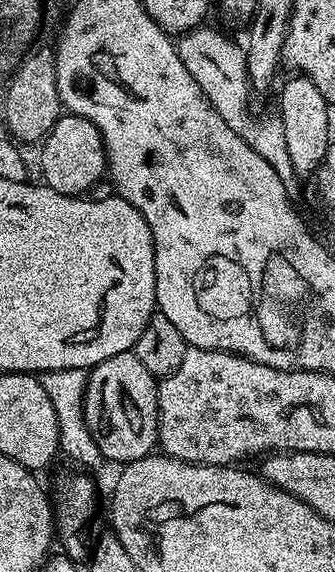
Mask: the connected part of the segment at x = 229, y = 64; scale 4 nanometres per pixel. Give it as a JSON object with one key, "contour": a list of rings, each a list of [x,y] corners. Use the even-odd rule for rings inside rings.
{"contour":[[[199,25],[194,30],[177,36],[178,56],[180,61],[184,61],[184,69],[188,69],[188,73],[192,73],[192,78],[196,80],[196,85],[204,89],[204,97],[212,101],[216,113],[220,113],[220,117],[228,121],[228,129],[235,131],[249,147],[256,149],[256,153],[260,153],[260,157],[264,157],[264,161],[268,161],[268,165],[276,169],[281,179],[289,180],[292,172],[288,145],[284,145],[284,125],[281,118],[271,113],[263,119],[254,119],[250,112],[252,88],[243,48],[239,44],[237,47],[232,40],[225,39],[220,32],[206,26]]]}

